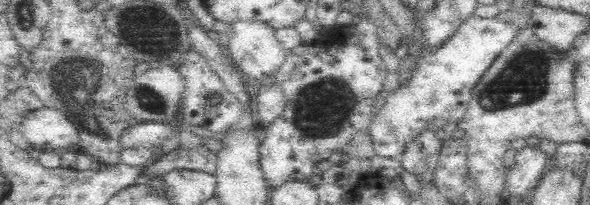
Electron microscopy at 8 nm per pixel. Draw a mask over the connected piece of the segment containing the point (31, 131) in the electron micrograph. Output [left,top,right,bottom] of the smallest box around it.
[16,108,79,147]

